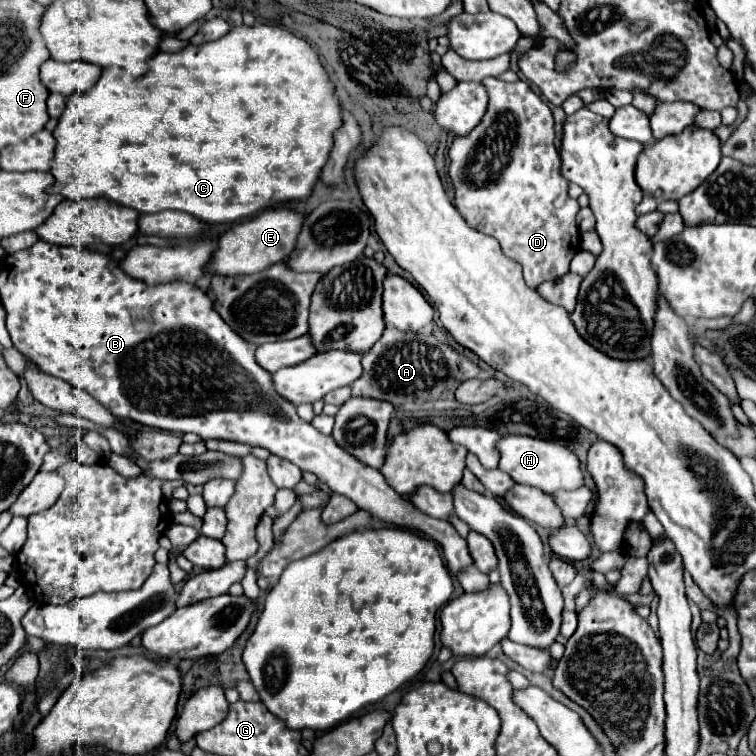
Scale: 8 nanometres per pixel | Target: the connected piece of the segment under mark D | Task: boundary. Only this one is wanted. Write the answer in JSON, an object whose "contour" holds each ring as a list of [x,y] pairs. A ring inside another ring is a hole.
{"contour":[[[485,78],[481,84],[487,88],[489,108],[479,126],[467,136],[455,138],[449,150],[455,208],[471,228],[497,238],[503,252],[523,266],[525,282],[537,288],[541,282],[569,272],[569,262],[579,250],[575,222],[579,204],[567,196],[569,182],[561,176],[561,158],[553,144],[555,122],[549,106],[527,82]],[[501,146],[511,146],[505,164],[501,164]],[[471,170],[487,170],[487,180],[479,182]]]}

